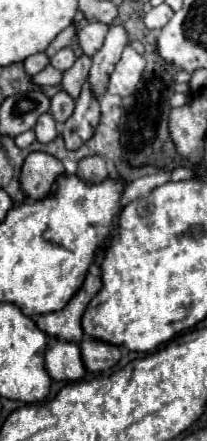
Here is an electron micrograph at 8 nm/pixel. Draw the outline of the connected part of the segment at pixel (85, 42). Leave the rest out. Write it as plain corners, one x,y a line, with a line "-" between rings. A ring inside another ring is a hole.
88,23
88,25
80,31
80,35
78,35
80,47
82,47
82,51
84,51
88,57
92,57
92,55
102,47
104,37
106,37
106,31
108,31
108,25
104,25
104,23

